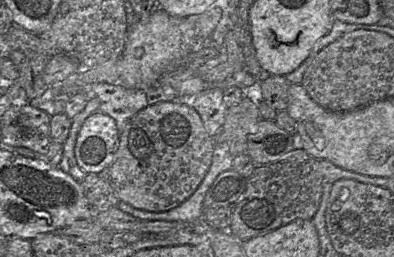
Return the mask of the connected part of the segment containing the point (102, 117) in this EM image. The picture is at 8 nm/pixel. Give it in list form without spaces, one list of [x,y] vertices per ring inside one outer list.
[[[100,111],[91,114],[81,126],[75,144],[79,167],[87,174],[108,168],[118,148],[120,132],[115,120]]]

